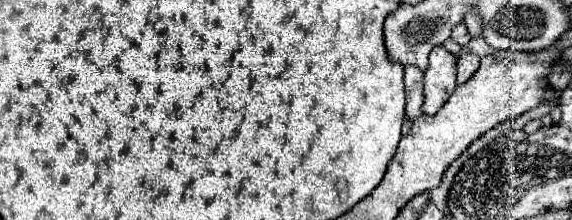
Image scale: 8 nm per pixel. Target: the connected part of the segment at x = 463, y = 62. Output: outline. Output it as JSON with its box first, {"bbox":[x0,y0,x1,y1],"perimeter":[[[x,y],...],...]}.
{"bbox":[457,52,481,84],"perimeter":[[[473,52],[461,54],[457,58],[457,84],[465,84],[475,74],[475,70],[479,68],[479,60],[481,58]]]}

